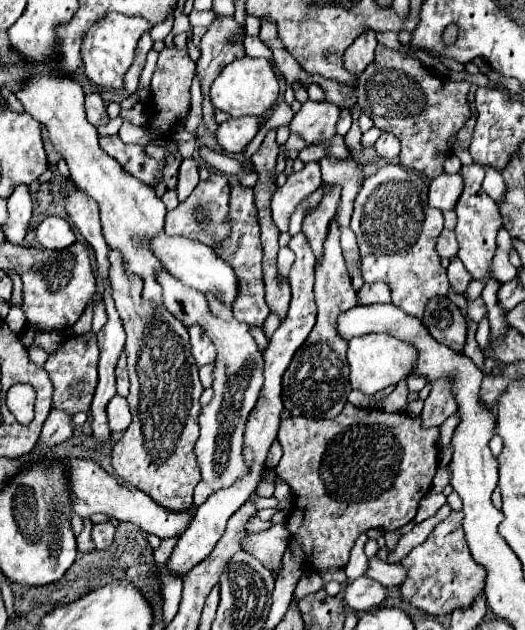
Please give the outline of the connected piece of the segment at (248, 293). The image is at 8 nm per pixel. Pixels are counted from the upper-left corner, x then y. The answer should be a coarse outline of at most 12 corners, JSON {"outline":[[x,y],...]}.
{"outline":[[231,186],[231,234],[217,254],[241,282],[233,316],[261,326],[269,316],[255,192]]}

